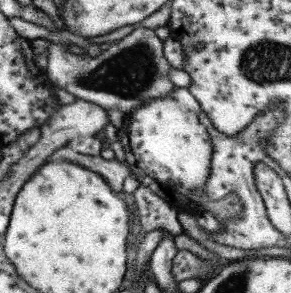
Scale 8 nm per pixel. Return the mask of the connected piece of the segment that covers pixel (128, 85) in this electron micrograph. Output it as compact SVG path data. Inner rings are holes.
M136 25L122 33L117 41L104 47L101 54L95 58L88 54L73 54L61 42L49 40L46 47L48 64L45 74L53 85L65 89L76 98L96 103L105 109L120 109L126 117L134 109L143 105L145 99L150 100L161 96L171 96L175 86L167 77L167 72L173 67L163 56L162 45L163 40L155 35L154 29Z

